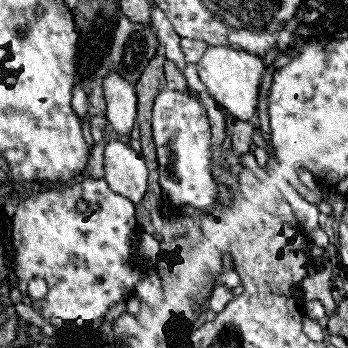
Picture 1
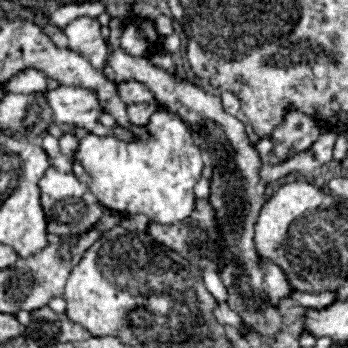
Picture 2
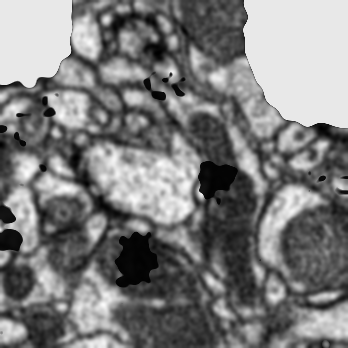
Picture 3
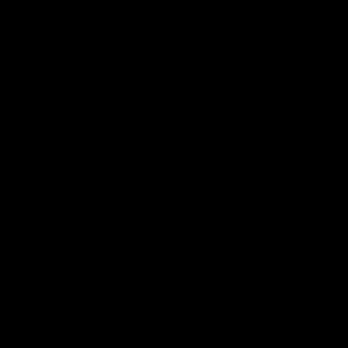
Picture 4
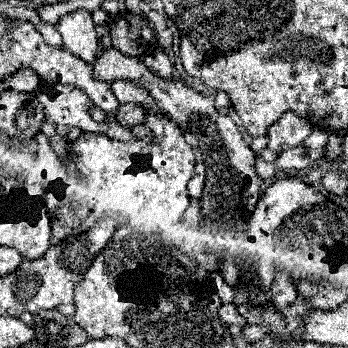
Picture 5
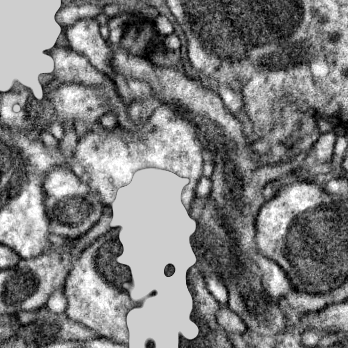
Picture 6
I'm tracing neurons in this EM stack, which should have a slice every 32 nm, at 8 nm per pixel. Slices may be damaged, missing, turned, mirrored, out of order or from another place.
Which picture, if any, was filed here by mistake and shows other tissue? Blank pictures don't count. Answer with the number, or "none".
1

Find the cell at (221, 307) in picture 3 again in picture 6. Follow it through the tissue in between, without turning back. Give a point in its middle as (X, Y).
(229, 321)

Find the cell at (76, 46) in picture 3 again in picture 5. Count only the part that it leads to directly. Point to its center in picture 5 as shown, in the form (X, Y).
(78, 31)

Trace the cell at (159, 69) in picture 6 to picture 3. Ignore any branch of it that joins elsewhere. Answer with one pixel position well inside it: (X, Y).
(240, 193)

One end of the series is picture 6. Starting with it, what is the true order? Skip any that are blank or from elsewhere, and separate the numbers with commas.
6, 2, 5, 3

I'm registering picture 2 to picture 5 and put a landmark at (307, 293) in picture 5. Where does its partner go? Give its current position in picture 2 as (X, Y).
(300, 290)

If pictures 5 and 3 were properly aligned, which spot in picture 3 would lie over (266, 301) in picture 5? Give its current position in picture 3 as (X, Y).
(259, 298)

